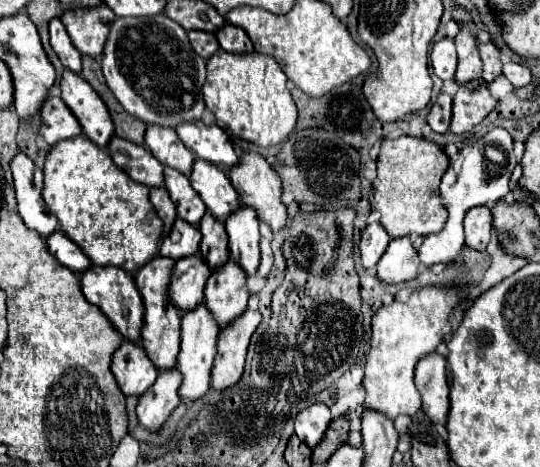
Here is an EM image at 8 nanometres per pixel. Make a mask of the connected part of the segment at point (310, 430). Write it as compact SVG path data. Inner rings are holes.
M315 403L297 413L295 433L303 443L307 443L309 447L315 447L321 441L323 433L327 431L329 423L331 423L329 407L323 403Z

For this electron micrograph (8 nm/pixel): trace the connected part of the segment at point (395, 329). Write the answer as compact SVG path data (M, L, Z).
M425 287L411 293L411 297L401 303L393 301L389 307L383 305L371 321L371 341L369 353L365 357L365 403L369 411L379 411L389 419L397 415L415 415L421 407L421 395L413 383L413 371L417 361L437 349L437 345L451 335L449 315L459 305L459 289L445 287Z

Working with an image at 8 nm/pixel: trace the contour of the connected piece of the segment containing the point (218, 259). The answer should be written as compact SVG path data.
M211 213L203 215L203 221L199 223L201 229L201 245L199 253L209 263L209 267L219 267L229 259L229 245L227 245L227 231L223 221L215 221Z

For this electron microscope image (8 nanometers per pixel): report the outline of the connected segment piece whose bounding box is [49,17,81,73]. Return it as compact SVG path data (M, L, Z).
M59 17L51 19L49 35L51 35L51 47L57 53L63 67L67 67L67 69L71 69L75 73L81 73L81 53L71 43L71 39L69 39L69 35L67 35L67 31L65 31Z

